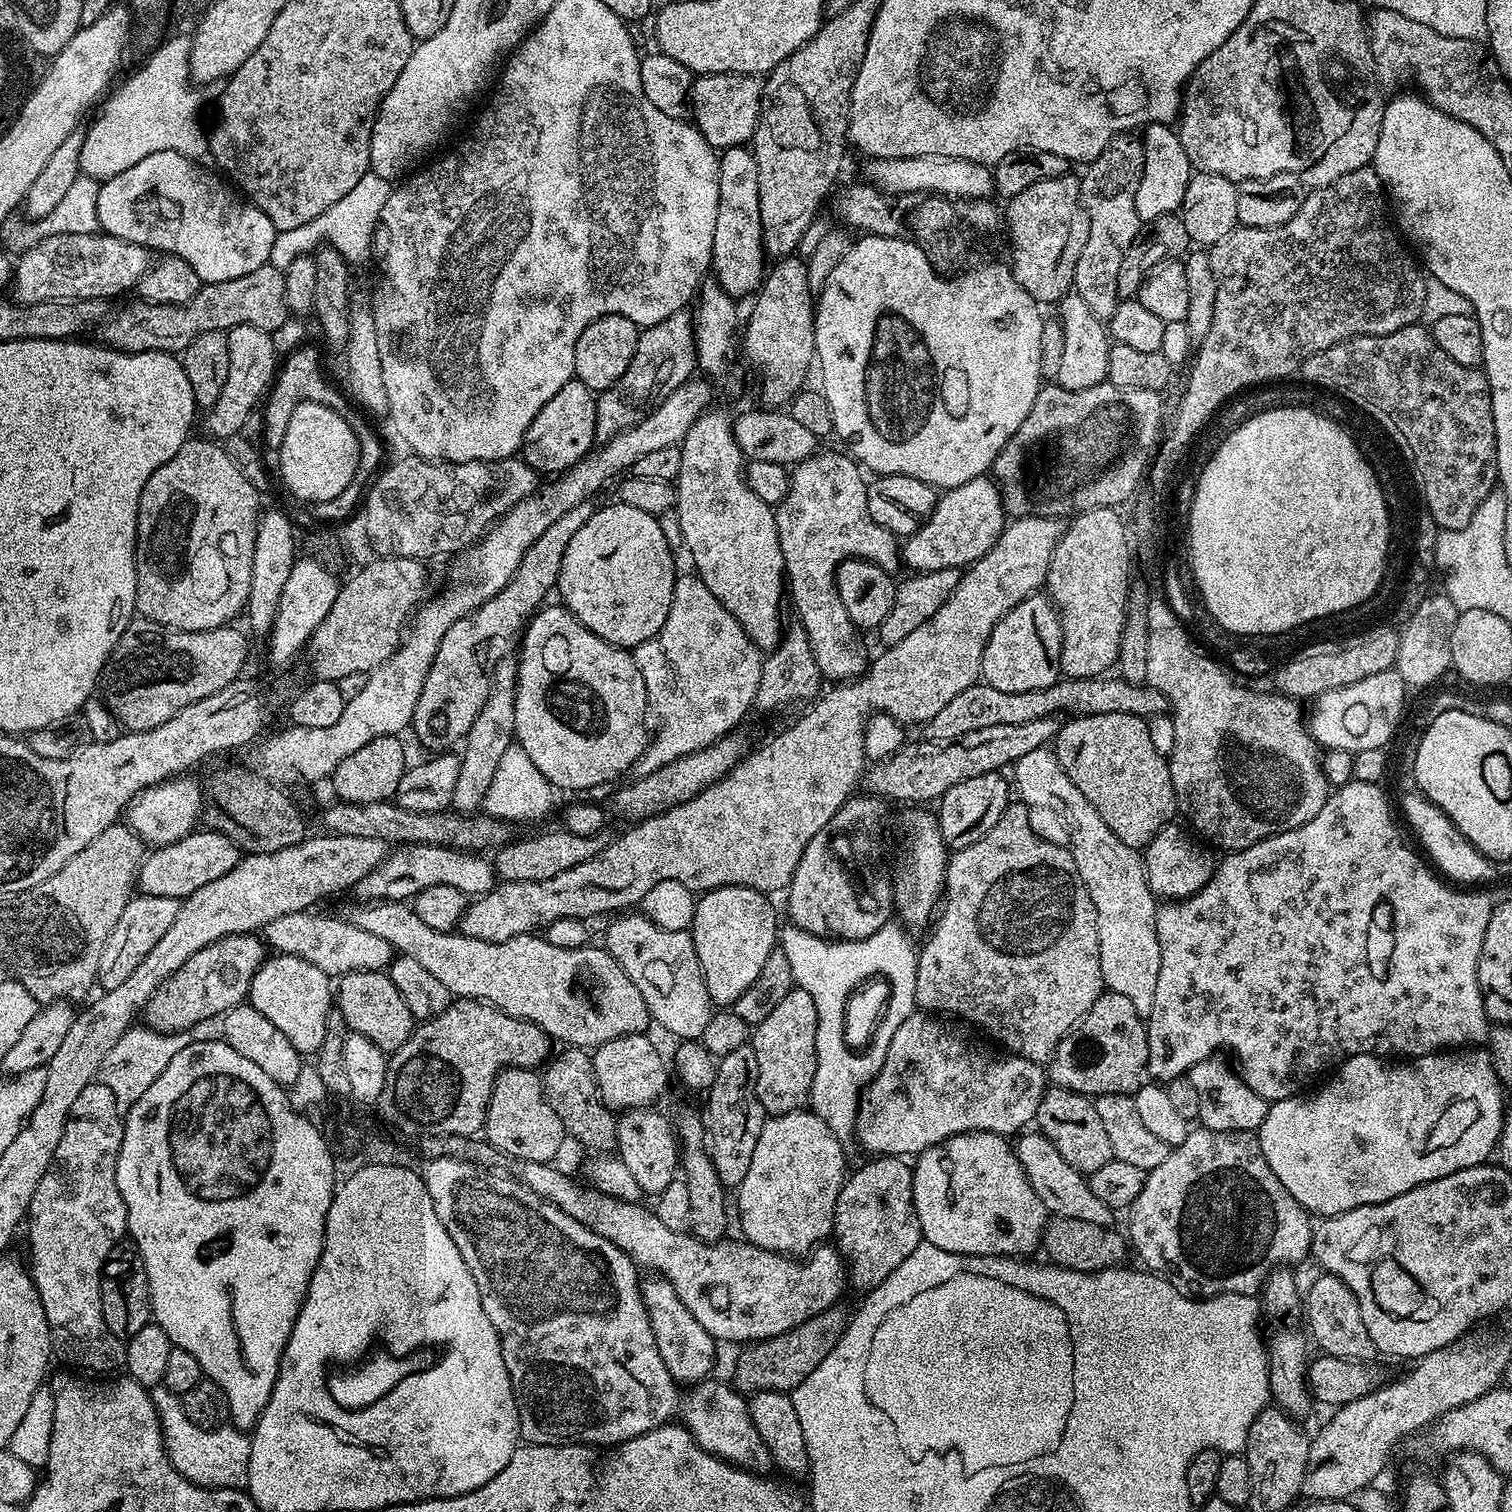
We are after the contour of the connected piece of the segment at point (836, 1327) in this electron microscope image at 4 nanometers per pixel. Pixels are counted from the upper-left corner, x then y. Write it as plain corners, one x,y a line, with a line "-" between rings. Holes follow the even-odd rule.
835,1304
800,1323
794,1330
786,1334
776,1335
772,1339
757,1341
745,1347
736,1362
734,1370
735,1387
744,1394
753,1394
764,1390
791,1392
798,1387
802,1380
818,1368
818,1364
830,1354
837,1345
838,1338
845,1332
850,1319
850,1310
-
748,1348
748,1349
747,1349

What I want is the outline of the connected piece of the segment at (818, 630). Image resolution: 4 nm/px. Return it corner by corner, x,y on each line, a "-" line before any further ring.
817,450
812,456
806,457
804,461
798,463
791,469
790,479
788,481
788,492
785,493
780,502
775,505
774,511
776,514
776,529
778,530
778,542
782,546
782,558
784,559
784,575
786,577
786,588
790,593
790,604
796,607
795,619
806,630
806,638
810,642
810,650
814,652
814,662
818,662
818,670
821,677
832,679
832,682
851,682
863,675
866,672
866,659
864,660
864,652
860,649
860,644
856,641
858,630
850,621
846,610
842,606
842,598
838,598
838,590
836,589
836,571
843,560
850,558
862,558
874,562
878,566
882,566
882,570
895,573
896,560
898,564
898,540
892,535
890,530
886,530
886,526
878,526
878,522
874,522
874,518
870,518
870,506
866,506
866,494
868,493
868,484
862,477
856,476
862,472
861,465
857,463
851,455
840,452
823,452

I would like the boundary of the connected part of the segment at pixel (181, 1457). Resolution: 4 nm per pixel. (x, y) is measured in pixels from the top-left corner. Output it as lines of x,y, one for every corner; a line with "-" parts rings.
157,1386
151,1389
154,1410
160,1419
160,1429
164,1439
164,1449
178,1474
198,1486
210,1489
247,1489
250,1474
250,1450
252,1438
247,1431
225,1426
206,1430
202,1426
194,1426
190,1418
186,1418
186,1410
182,1410
182,1402
170,1389

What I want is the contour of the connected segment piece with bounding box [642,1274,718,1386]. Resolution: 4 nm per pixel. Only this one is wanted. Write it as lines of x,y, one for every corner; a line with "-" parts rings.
659,1274
651,1278
653,1280
645,1279
642,1284
644,1305
650,1318
650,1326
654,1330
658,1354
662,1354
662,1362
666,1362
666,1370
670,1370
676,1383
681,1386
692,1384
695,1380
703,1381
712,1368
712,1359
715,1358
718,1348
717,1341
713,1340
712,1335
706,1330
702,1330
702,1326
698,1326
694,1314
686,1310
682,1298
674,1294
674,1286
670,1286
668,1280

